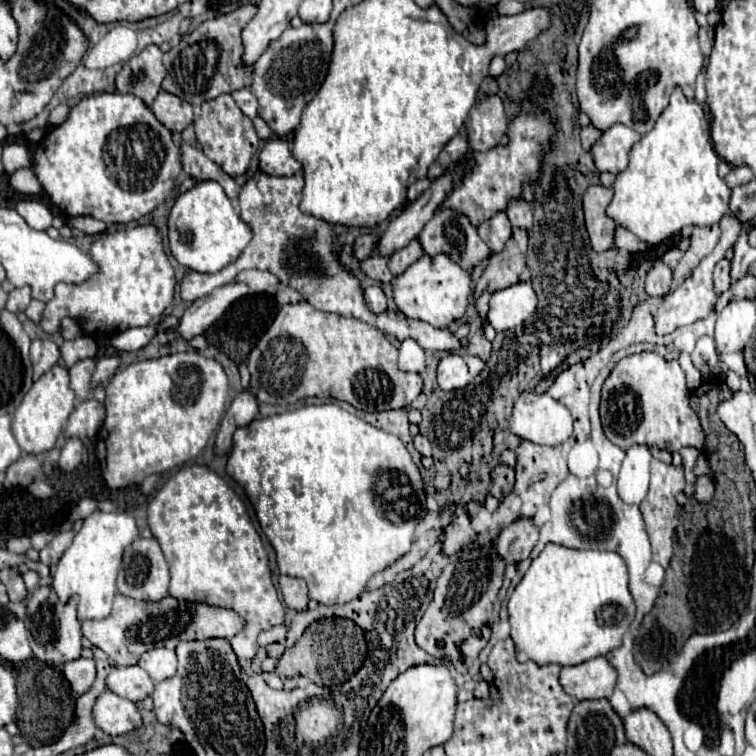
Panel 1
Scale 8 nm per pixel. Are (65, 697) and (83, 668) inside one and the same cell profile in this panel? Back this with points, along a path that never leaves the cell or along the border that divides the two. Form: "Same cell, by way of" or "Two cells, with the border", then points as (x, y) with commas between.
Two cells, with the border (61, 668), (62, 674), (65, 676), (65, 679), (69, 682), (72, 694), (74, 694), (75, 696)

